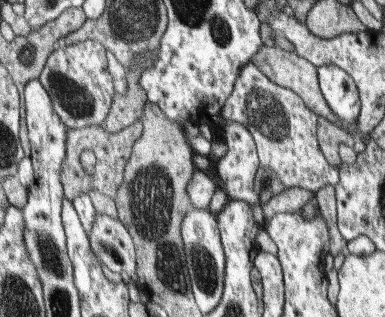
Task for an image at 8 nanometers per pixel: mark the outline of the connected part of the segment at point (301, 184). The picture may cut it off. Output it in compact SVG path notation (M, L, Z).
M251 61L240 68L232 94L226 98L224 107L222 107L222 121L236 121L241 123L250 131L250 135L256 143L260 167L270 167L280 183L286 188L302 188L304 190L316 193L324 187L324 183L338 183L338 177L332 173L330 164L324 158L316 134L318 125L318 116L308 109L305 101L296 92L291 89L276 85L268 79L254 63Z

